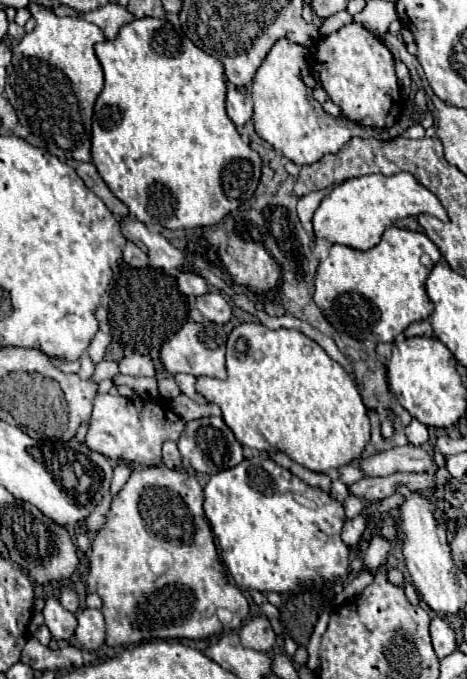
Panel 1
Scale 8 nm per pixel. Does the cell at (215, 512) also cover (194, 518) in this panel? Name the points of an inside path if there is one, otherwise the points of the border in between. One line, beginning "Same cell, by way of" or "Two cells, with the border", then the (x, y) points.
Two cells, with the border (203, 484), (203, 509), (205, 517), (210, 523), (218, 551), (225, 569), (229, 573), (230, 580), (239, 588)

